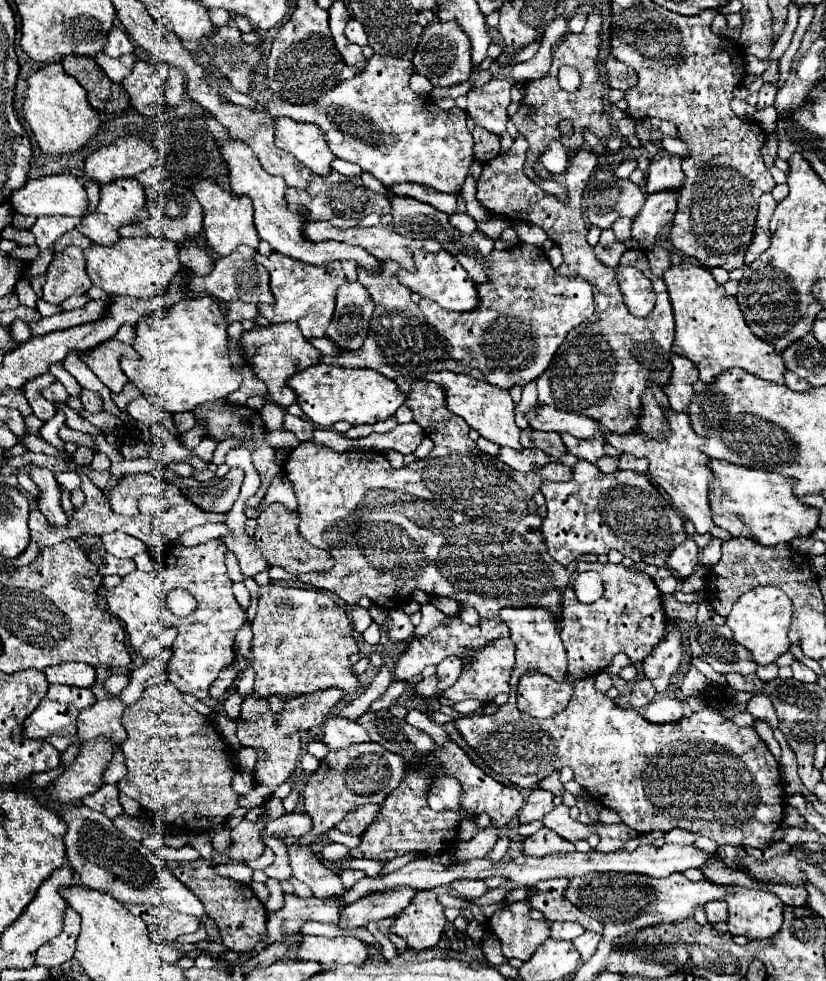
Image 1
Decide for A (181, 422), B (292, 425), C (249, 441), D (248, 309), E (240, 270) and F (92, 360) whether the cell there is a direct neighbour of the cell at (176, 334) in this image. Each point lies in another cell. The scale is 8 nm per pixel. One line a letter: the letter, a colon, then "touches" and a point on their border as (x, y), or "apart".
A: touches (182, 411)
B: apart
C: touches (209, 402)
D: touches (225, 316)
E: touches (215, 298)
F: touches (131, 359)

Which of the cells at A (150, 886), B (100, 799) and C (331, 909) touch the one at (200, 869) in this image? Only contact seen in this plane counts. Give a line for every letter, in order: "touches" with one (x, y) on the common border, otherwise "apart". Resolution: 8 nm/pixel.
A: touches (186, 886)
B: apart
C: touches (266, 927)

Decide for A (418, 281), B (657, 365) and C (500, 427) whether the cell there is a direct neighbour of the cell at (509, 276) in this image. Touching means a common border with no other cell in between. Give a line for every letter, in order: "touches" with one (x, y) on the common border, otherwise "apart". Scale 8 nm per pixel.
A: touches (449, 308)
B: touches (579, 324)
C: touches (494, 385)

